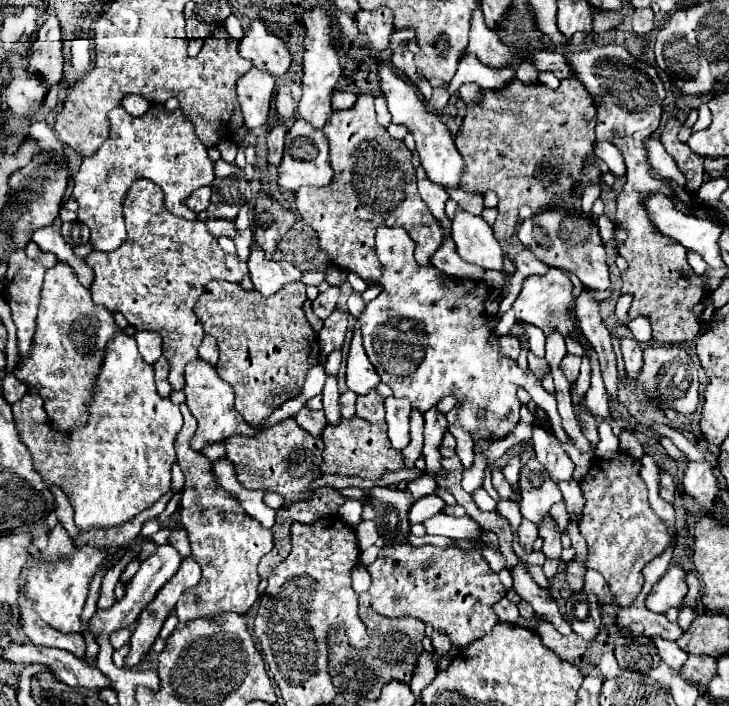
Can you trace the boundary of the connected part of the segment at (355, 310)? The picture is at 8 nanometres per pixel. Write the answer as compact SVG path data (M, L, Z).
M352 293L350 295L350 299L348 299L348 311L350 311L350 315L354 317L354 319L358 319L360 317L360 311L364 309L364 301L362 301L362 297L358 295L358 293Z

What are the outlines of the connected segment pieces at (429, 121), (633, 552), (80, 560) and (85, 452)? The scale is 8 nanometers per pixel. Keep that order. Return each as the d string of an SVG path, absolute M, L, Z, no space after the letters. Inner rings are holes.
M380 65L380 81L382 81L384 97L388 101L388 111L392 113L392 121L394 123L404 123L414 133L414 137L416 137L416 151L420 155L422 167L428 173L428 179L432 183L442 185L444 189L458 189L460 187L460 179L462 179L466 169L464 169L464 159L458 153L458 149L454 145L454 137L450 135L448 127L440 121L438 115L424 113L422 97L416 93L416 89L410 83L398 79L390 71L388 65Z
M618 453L614 459L596 459L592 469L580 481L580 489L586 499L578 523L590 551L586 565L604 575L620 607L630 607L642 591L644 565L668 547L672 535L648 503L648 489L640 477L638 459L626 453Z
M82 547L72 557L56 561L56 563L42 563L36 569L32 569L26 577L24 591L34 601L34 609L38 611L40 619L64 633L76 633L82 631L80 627L80 613L88 595L88 585L98 569L98 565L106 559L106 553L94 549L94 547Z
M116 333L112 343L108 343L94 399L90 401L88 425L68 435L56 433L49 423L45 423L43 408L43 401L38 391L28 389L28 393L18 403L12 405L16 427L26 447L32 453L34 469L42 475L46 485L56 483L68 495L74 507L74 521L80 527L80 531L92 531L102 527L108 529L124 521L130 521L134 515L152 507L162 495L172 491L171 467L176 461L174 439L182 427L182 415L178 405L158 395L154 383L154 367L140 357L134 337L126 333Z

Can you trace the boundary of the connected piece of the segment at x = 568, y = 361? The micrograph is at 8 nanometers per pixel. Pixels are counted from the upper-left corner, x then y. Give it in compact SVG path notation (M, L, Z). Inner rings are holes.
M568 353L568 355L562 359L560 369L564 371L566 379L568 379L570 383L574 383L574 381L576 381L576 377L578 377L578 369L580 369L580 357L578 357L578 355L570 355L570 353Z

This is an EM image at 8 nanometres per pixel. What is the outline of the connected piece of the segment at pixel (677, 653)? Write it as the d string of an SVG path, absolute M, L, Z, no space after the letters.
M654 637L654 643L656 643L656 649L658 649L658 655L662 657L662 661L674 669L676 673L680 673L684 661L686 661L686 653L674 643L674 641L666 641L662 637Z

